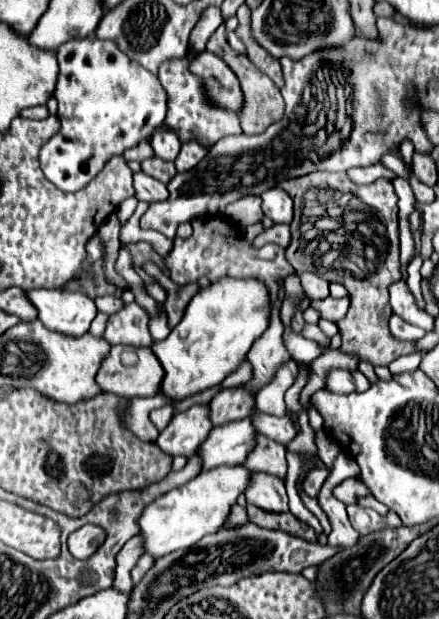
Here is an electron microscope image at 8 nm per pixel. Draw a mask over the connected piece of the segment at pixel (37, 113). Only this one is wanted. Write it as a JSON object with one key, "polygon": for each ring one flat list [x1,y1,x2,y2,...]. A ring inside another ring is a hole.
{"polygon":[[33,106,33,108,25,108,25,110,21,110,21,116,23,116,23,118,43,120,43,118,49,116,49,110,47,110,47,106]]}

